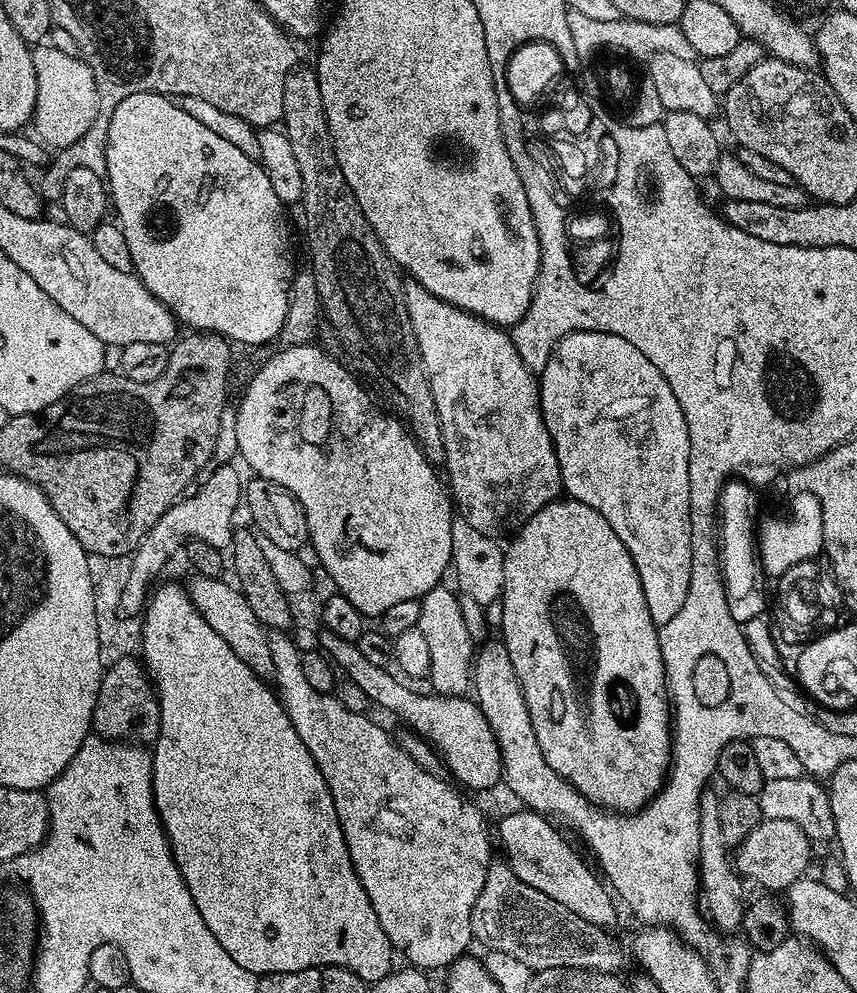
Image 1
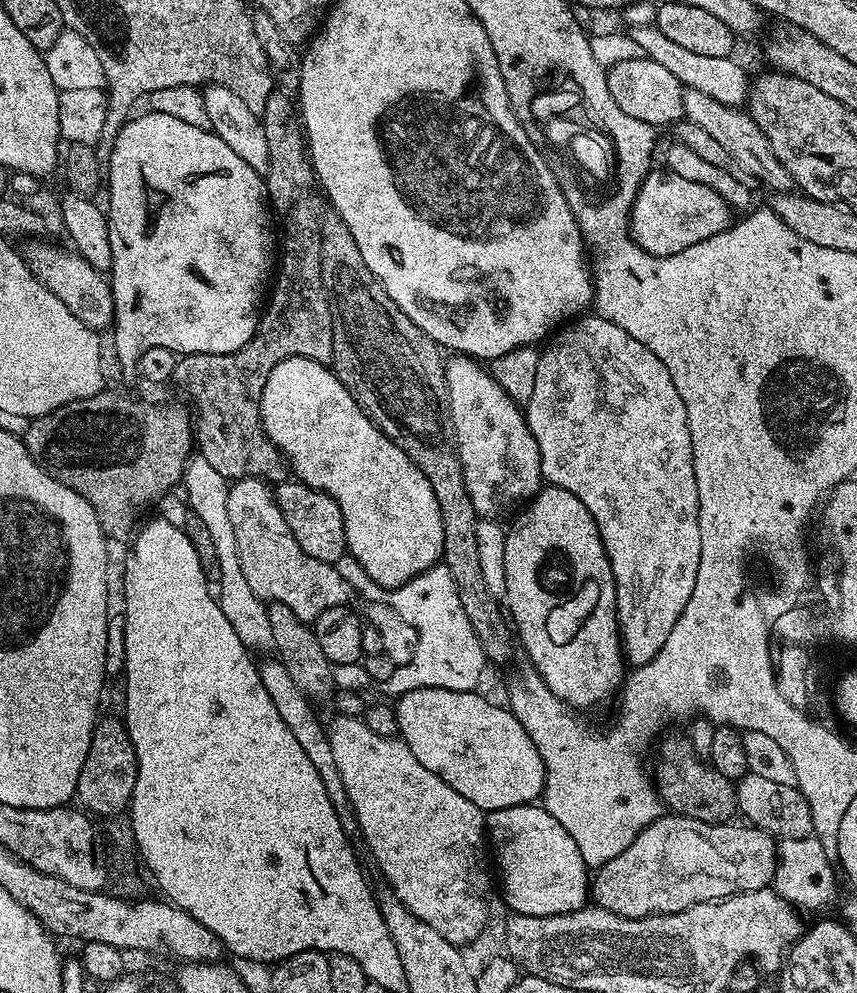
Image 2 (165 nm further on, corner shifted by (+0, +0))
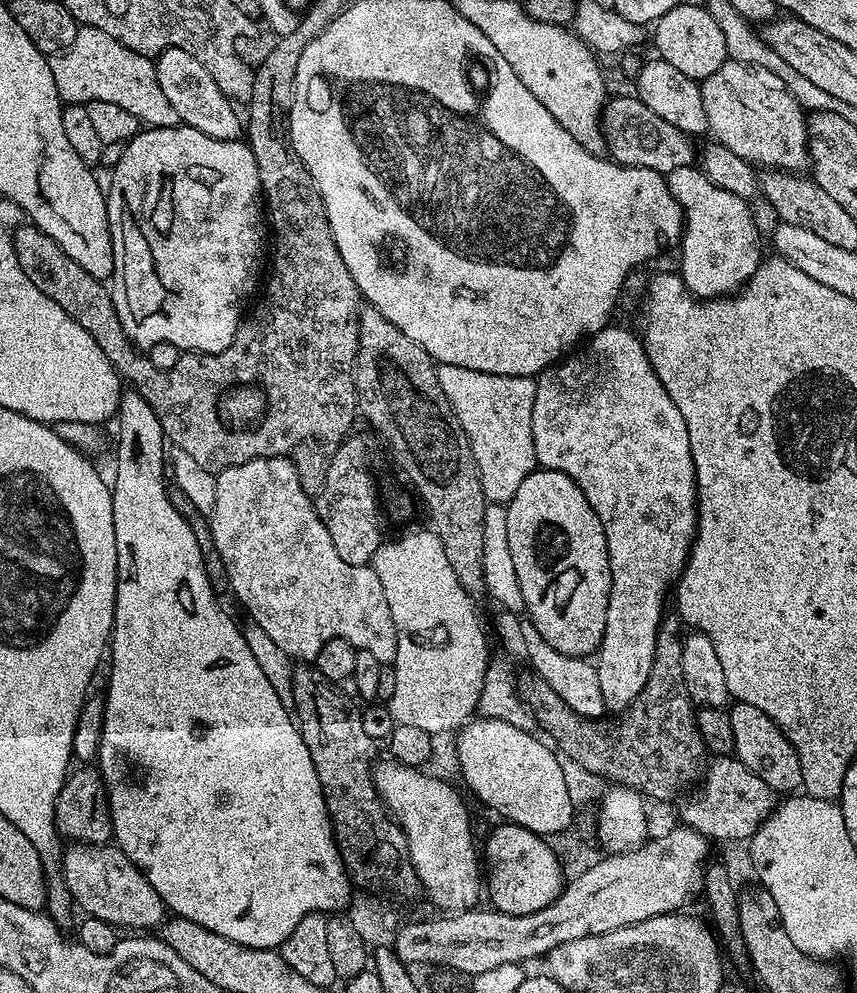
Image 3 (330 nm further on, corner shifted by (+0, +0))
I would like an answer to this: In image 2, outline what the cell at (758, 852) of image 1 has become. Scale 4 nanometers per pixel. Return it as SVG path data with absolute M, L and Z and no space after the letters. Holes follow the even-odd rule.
M660 815L650 826L646 826L646 830L636 835L634 842L630 842L630 846L626 846L618 858L610 858L610 862L595 869L590 884L590 896L595 907L637 920L643 916L659 916L662 912L681 912L692 904L725 900L740 892L769 887L776 879L777 837L747 823L736 823L711 824L698 822L689 816Z

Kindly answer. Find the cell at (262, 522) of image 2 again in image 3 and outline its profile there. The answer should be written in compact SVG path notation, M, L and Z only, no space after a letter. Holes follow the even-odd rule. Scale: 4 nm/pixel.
M255 456L250 462L242 462L238 466L223 468L221 472L215 473L217 489L215 491L214 506L210 515L210 523L213 532L214 546L225 563L226 574L228 575L227 587L237 596L239 607L244 612L248 611L251 623L258 625L266 632L267 637L284 650L288 656L296 662L315 661L318 650L330 642L330 638L342 638L350 642L357 652L367 650L378 658L381 666L388 666L393 663L398 654L398 632L394 626L394 618L390 614L390 606L386 606L386 594L382 594L382 582L378 582L378 574L374 574L371 566L350 566L350 562L342 562L338 558L338 550L334 550L334 541L330 539L330 533L326 526L322 526L322 518L318 518L316 506L311 495L304 493L304 484L296 473L297 465L286 456Z

